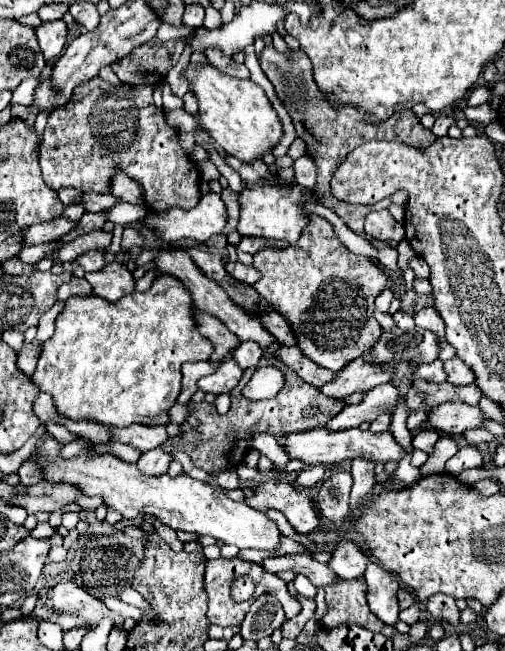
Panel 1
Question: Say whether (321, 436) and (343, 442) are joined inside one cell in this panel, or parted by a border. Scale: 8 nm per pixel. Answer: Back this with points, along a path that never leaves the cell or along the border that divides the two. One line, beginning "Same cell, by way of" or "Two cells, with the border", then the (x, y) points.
Same cell, by way of (332, 440)

